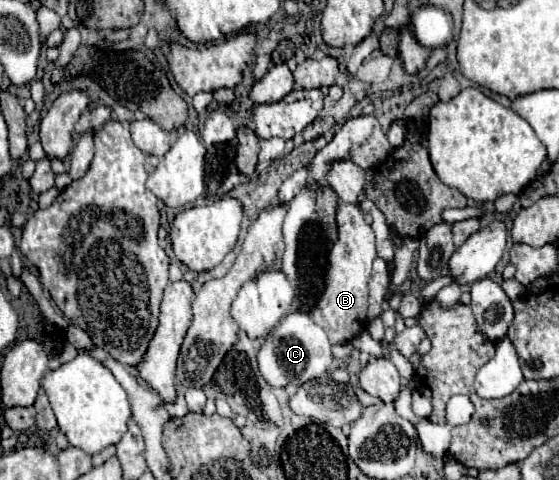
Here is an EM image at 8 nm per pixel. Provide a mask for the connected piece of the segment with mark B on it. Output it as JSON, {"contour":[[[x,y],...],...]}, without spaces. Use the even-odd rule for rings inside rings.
{"contour":[[[339,203],[336,223],[339,227],[339,239],[329,253],[325,293],[317,307],[311,311],[311,317],[325,329],[331,343],[347,343],[367,327],[367,283],[371,277],[371,263],[377,253],[373,229],[365,223],[365,213],[359,209],[359,205]]]}

